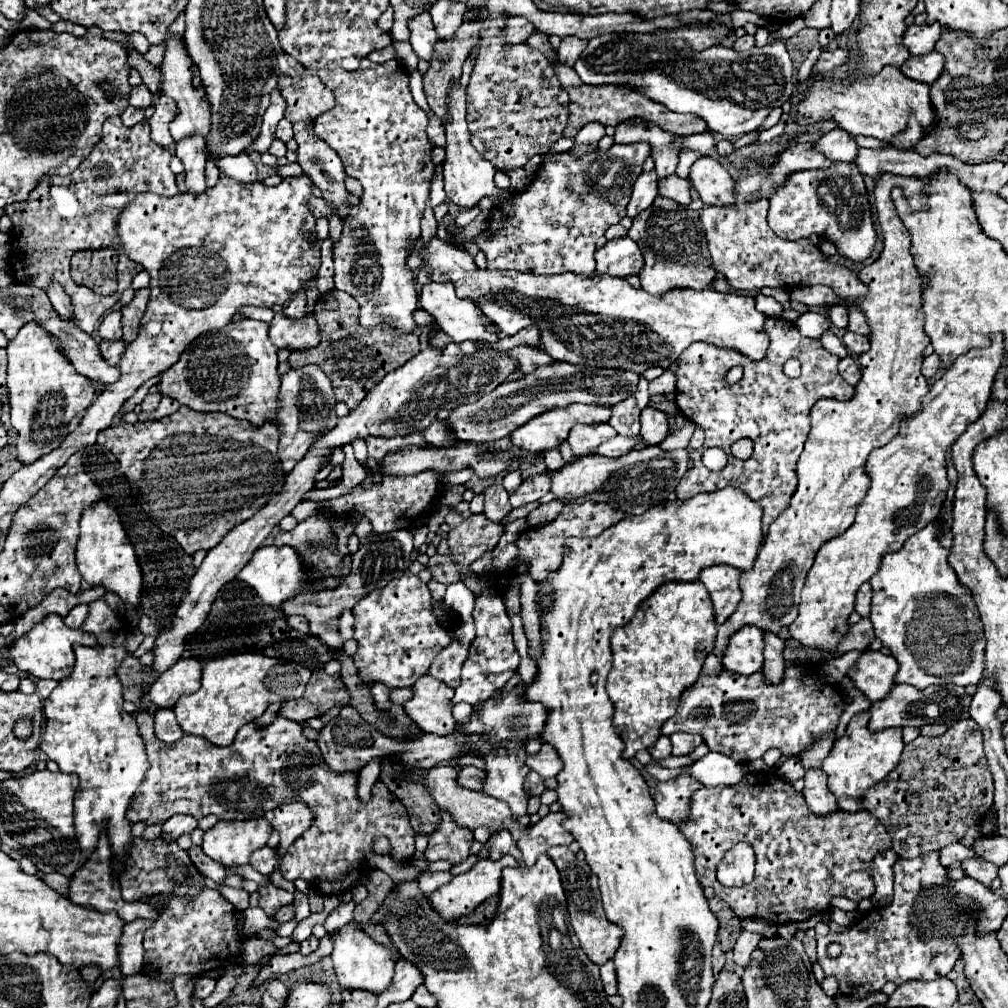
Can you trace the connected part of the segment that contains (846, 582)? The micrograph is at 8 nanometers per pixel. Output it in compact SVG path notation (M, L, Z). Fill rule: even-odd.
M994 334L988 348L970 350L956 358L944 376L930 386L920 410L902 418L900 432L886 446L872 450L866 462L872 486L858 504L856 520L846 532L830 538L818 550L802 590L798 616L788 628L790 636L802 646L832 652L850 630L848 616L854 612L858 588L878 572L880 560L890 552L898 552L916 530L936 520L948 490L946 450L984 412L1000 364L1002 336Z

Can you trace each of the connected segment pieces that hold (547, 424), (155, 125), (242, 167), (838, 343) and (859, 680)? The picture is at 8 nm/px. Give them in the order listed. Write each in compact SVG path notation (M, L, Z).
M570 404L566 408L554 408L530 418L530 422L518 426L510 440L514 446L526 452L542 452L558 446L568 438L568 432L576 424L596 424L608 422L610 408L588 406L588 404Z
M166 96L158 98L158 102L154 106L154 114L152 114L152 118L148 118L148 124L152 130L150 136L156 144L168 148L174 142L170 132L168 132L168 124L176 116L176 112L178 112L178 108L176 108L176 102L172 98L166 98Z
M206 148L204 152L208 154L208 158L218 166L218 170L222 174L226 174L228 178L234 178L238 180L240 184L248 186L252 182L258 182L258 172L256 172L256 164L252 162L250 154L242 152L242 154L236 154L236 156L226 156L226 158L214 158Z
M826 330L826 332L820 336L820 342L822 342L822 346L824 346L828 352L836 354L838 358L848 356L848 348L846 348L846 346L844 346L844 342L842 342L842 340L836 336L836 332Z
M866 650L858 660L858 666L850 670L850 678L856 688L866 694L870 702L882 700L896 686L894 678L898 672L898 662L892 655L884 655L880 651Z

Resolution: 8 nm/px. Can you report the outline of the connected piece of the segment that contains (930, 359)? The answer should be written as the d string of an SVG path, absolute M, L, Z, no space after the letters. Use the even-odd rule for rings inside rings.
M932 352L930 356L926 356L926 358L924 358L922 374L924 374L926 378L932 378L932 376L938 372L938 368L940 368L940 358L938 358L938 354L936 354L936 352Z

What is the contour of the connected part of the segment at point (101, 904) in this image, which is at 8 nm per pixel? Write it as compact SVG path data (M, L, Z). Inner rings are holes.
M106 836L100 838L98 842L98 850L86 860L86 864L72 876L70 880L70 900L74 904L80 904L80 906L90 906L98 912L118 912L122 916L124 922L132 922L132 920L138 920L138 918L150 918L150 920L156 920L158 918L158 910L152 908L150 904L144 904L144 902L126 902L120 898L118 890L116 890L116 880L112 878L110 874L110 844L106 840Z

